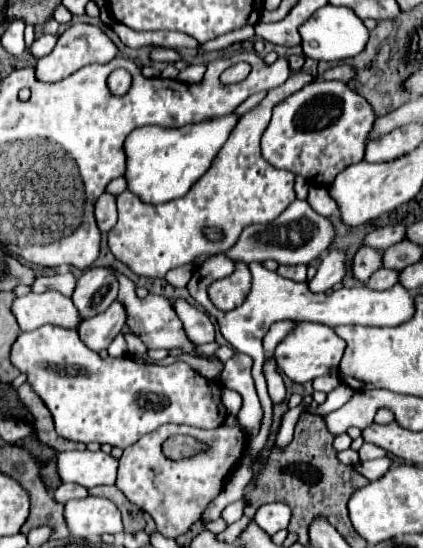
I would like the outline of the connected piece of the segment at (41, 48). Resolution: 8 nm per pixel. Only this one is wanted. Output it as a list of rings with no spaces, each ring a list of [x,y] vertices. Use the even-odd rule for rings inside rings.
[[[42,35],[42,37],[34,39],[34,43],[32,43],[28,49],[30,49],[30,53],[32,53],[36,59],[42,59],[42,57],[46,57],[46,55],[52,53],[56,39],[58,39],[56,35]]]

